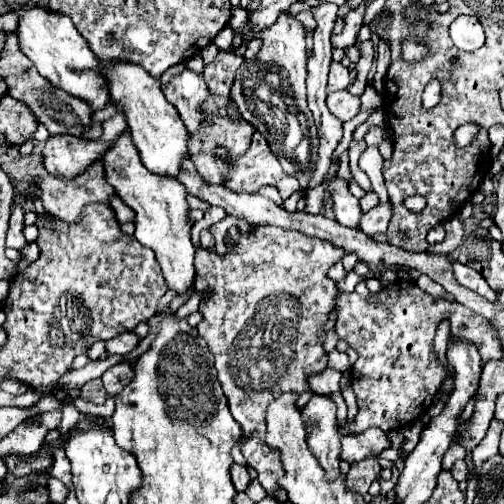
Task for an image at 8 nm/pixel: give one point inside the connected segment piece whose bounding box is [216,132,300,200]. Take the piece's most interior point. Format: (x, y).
(258, 167)

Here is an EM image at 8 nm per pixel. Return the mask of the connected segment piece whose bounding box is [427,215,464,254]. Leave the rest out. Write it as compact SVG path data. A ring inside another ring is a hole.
M453 216L443 223L446 236L442 243L429 246L428 252L432 254L452 254L464 241L464 225L458 216Z

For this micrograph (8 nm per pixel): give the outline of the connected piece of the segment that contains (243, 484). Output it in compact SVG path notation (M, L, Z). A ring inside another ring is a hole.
M232 464L232 484L238 492L244 492L250 484L250 476L248 476L248 470L246 466L240 466L240 464Z

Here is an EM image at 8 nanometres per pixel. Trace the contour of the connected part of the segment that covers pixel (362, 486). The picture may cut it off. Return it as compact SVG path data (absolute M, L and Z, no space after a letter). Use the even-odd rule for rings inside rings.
M376 458L360 460L360 462L352 464L346 474L346 490L366 494L370 484L378 478L378 472L380 472L380 464Z

